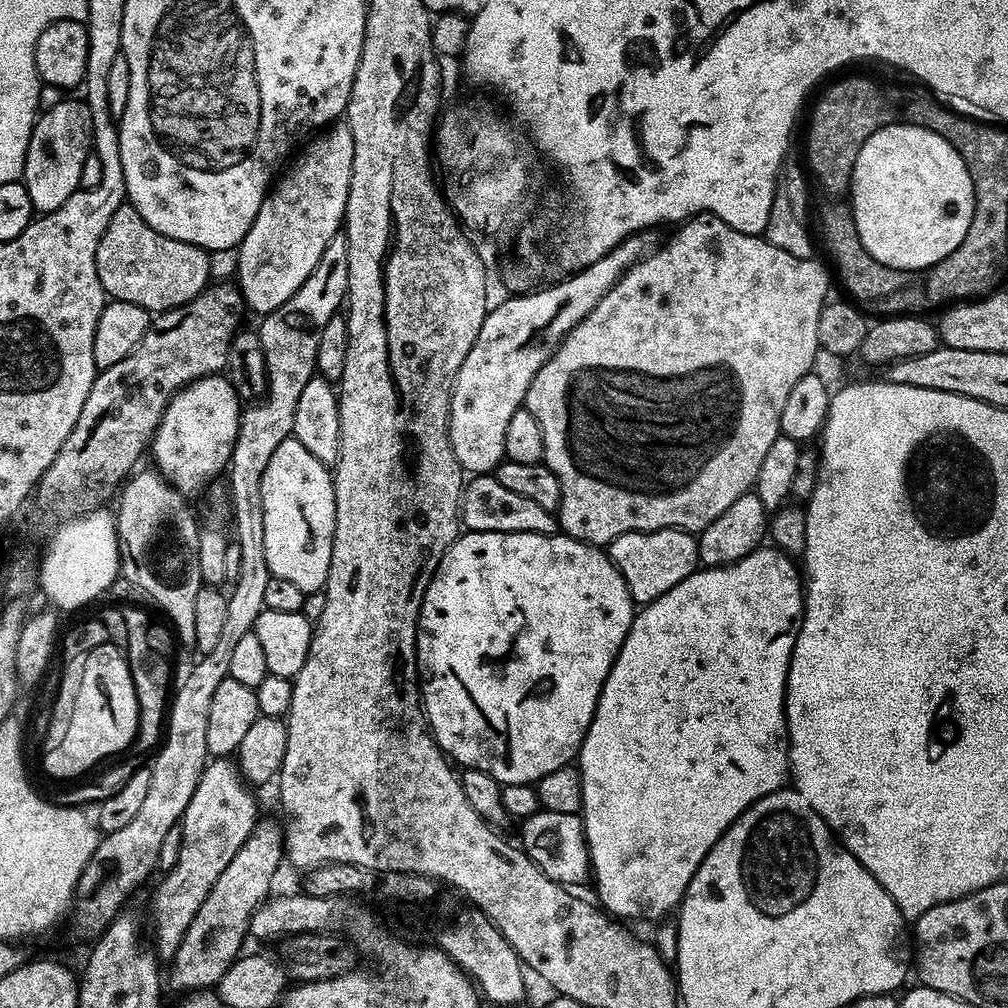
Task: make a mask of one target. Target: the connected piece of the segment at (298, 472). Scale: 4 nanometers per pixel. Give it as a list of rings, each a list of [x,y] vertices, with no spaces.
[[[289,438],[274,450],[266,474],[262,474],[262,522],[264,523],[264,545],[268,568],[272,575],[287,578],[306,594],[319,593],[328,582],[330,558],[334,546],[336,525],[336,499],[332,485],[333,473],[329,465],[318,462],[302,442]]]

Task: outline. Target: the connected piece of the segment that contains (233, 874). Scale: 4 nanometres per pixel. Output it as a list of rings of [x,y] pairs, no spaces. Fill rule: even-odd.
[[[257,823],[250,838],[242,842],[242,850],[230,858],[230,866],[218,874],[218,882],[214,882],[210,894],[206,894],[206,902],[198,906],[198,914],[194,914],[190,930],[186,930],[176,955],[170,961],[172,984],[180,994],[211,989],[238,959],[244,939],[247,941],[250,936],[250,918],[257,906],[269,899],[273,891],[272,879],[280,868],[280,860],[282,864],[284,859],[283,831],[277,825],[275,828],[272,824]]]

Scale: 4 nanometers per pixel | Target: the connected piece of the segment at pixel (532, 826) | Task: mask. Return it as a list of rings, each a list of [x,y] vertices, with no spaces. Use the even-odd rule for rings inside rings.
[[[538,810],[530,818],[523,820],[519,828],[519,847],[537,864],[542,874],[546,874],[546,878],[565,886],[580,884],[584,879],[589,879],[588,839],[584,836],[584,821],[579,815]]]

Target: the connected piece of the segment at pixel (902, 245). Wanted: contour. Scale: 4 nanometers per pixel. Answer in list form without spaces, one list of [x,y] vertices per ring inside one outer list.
[[[901,122],[901,124],[885,123],[874,134],[870,134],[870,138],[866,138],[866,142],[858,150],[858,156],[852,167],[851,196],[850,215],[854,218],[854,226],[858,230],[858,238],[862,242],[862,246],[866,246],[866,250],[871,256],[878,258],[878,262],[891,268],[898,268],[905,274],[916,271],[919,273],[921,270],[932,268],[938,262],[946,259],[954,250],[958,250],[962,238],[966,238],[966,230],[970,230],[970,218],[974,218],[974,186],[958,150],[954,150],[954,146],[950,146],[950,142],[946,142],[946,138],[942,138],[936,132],[907,122]]]

